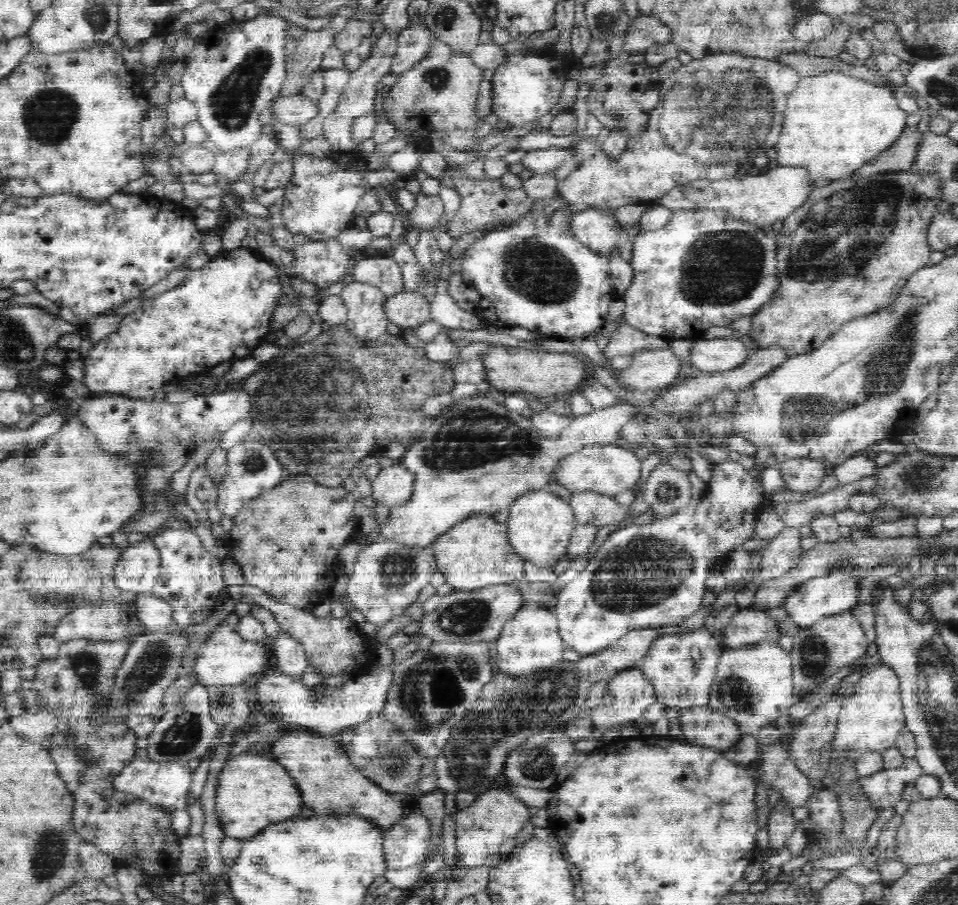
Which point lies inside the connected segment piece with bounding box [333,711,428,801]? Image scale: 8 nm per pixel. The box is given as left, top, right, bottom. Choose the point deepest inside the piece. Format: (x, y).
(377, 747)

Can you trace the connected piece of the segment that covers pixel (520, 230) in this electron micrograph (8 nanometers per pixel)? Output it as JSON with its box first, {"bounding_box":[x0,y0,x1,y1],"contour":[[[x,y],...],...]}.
{"bounding_box":[461,192,620,340],"contour":[[[559,192],[536,199],[528,214],[504,230],[490,231],[477,238],[464,252],[461,270],[463,281],[480,294],[475,313],[491,326],[503,330],[510,326],[521,326],[544,338],[573,340],[598,332],[608,322],[610,305],[620,298],[612,287],[609,260],[590,250],[575,236],[574,214],[568,206],[568,200]]]}

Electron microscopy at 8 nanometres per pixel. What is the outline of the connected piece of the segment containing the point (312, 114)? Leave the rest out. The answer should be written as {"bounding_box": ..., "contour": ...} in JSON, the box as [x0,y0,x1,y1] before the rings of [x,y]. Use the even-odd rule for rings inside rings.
{"bounding_box":[273,94,320,127],"contour":[[[304,94],[280,98],[273,104],[274,115],[284,125],[303,127],[320,114],[319,103]]]}

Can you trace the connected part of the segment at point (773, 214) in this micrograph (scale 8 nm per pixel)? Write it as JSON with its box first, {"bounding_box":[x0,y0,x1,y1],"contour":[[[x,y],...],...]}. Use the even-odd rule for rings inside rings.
{"bounding_box":[652,165,813,228],"contour":[[[778,165],[767,174],[743,175],[736,179],[716,181],[689,181],[676,186],[652,205],[664,208],[715,208],[730,210],[736,218],[742,218],[762,228],[770,227],[776,220],[785,220],[795,213],[811,197],[813,180],[802,166]]]}

